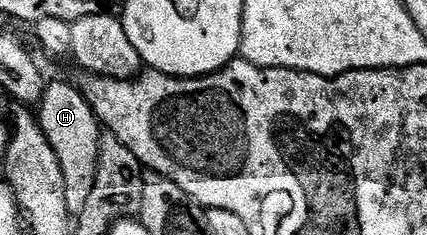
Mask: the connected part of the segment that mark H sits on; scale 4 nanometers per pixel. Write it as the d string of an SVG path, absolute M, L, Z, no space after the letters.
M53 80L46 86L43 97L37 104L37 120L45 139L49 141L57 163L61 165L61 175L65 177L65 199L67 209L77 215L85 207L85 199L93 192L99 162L99 139L101 126L95 112L89 107L82 93L74 84Z

